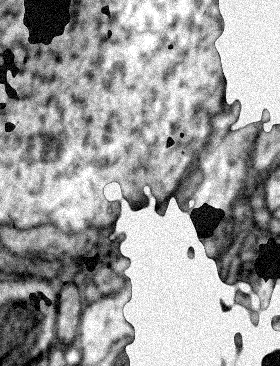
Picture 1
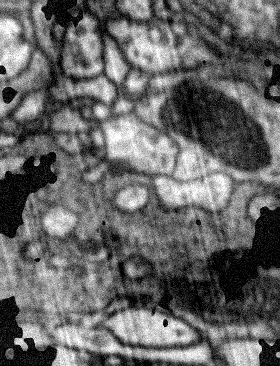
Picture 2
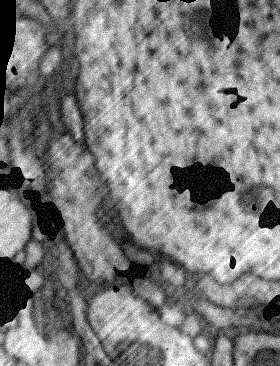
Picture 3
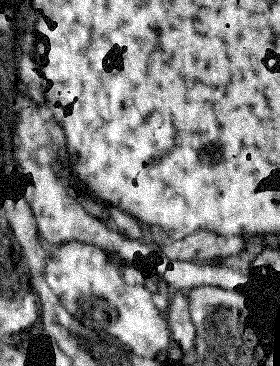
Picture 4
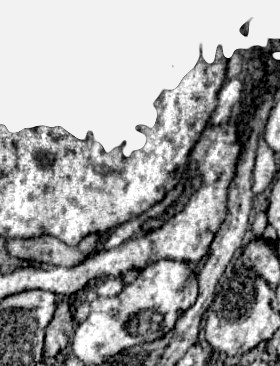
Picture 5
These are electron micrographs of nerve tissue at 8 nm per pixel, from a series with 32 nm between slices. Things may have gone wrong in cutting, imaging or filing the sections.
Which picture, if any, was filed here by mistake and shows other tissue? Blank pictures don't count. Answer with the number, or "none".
2

